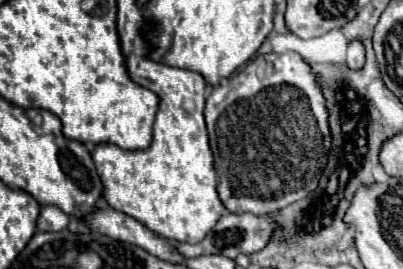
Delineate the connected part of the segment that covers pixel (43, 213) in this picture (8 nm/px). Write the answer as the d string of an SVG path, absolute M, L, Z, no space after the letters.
M44 205L40 209L36 229L38 231L62 231L68 227L68 215L54 205Z

